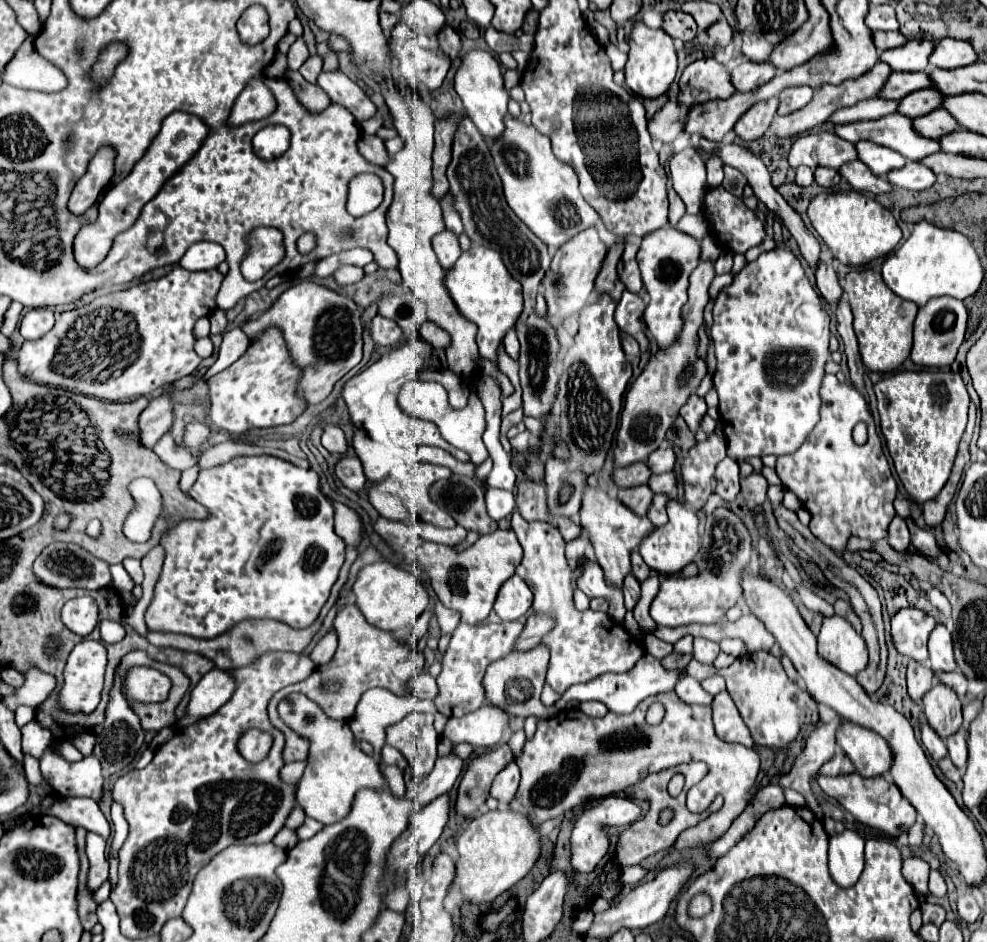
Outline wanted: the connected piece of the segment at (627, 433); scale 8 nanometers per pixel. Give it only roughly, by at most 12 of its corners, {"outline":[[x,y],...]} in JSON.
{"outline":[[689,277],[685,327],[627,391],[615,465],[645,461],[707,375],[697,331],[715,277]]}

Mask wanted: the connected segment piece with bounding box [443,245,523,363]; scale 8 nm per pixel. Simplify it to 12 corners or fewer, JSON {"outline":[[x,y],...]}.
{"outline":[[473,245],[443,283],[479,327],[479,355],[497,347],[523,311],[521,283],[495,249]]}

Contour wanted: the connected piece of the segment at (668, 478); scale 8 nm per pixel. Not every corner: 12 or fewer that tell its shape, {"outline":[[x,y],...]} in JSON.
{"outline":[[675,473],[651,475],[647,485],[653,493],[669,495],[675,487]]}

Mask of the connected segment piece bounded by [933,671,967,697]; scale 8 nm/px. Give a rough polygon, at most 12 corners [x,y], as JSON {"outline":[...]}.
{"outline":[[961,671],[935,673],[939,683],[951,687],[959,697],[967,693]]}

